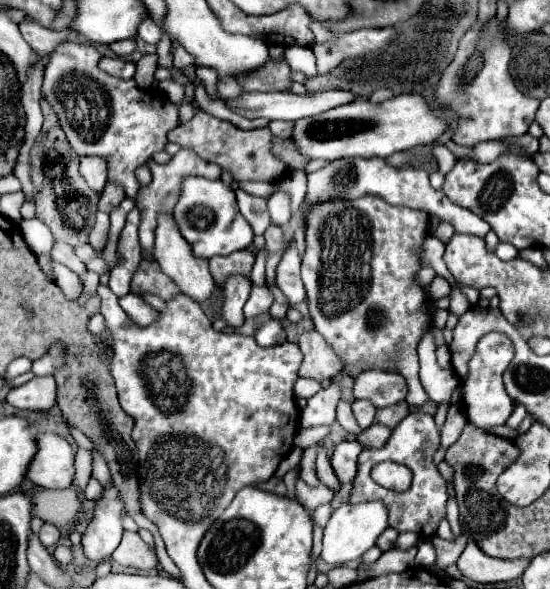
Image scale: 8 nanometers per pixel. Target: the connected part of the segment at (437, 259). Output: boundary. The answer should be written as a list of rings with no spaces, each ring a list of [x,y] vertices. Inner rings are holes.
[[[427,236],[425,238],[425,244],[423,244],[423,264],[427,262],[427,264],[431,264],[433,268],[435,268],[435,272],[437,274],[441,274],[441,276],[445,276],[445,274],[449,274],[447,272],[447,266],[445,266],[445,262],[443,262],[443,250],[445,250],[445,244],[443,242],[439,242],[435,236]]]

